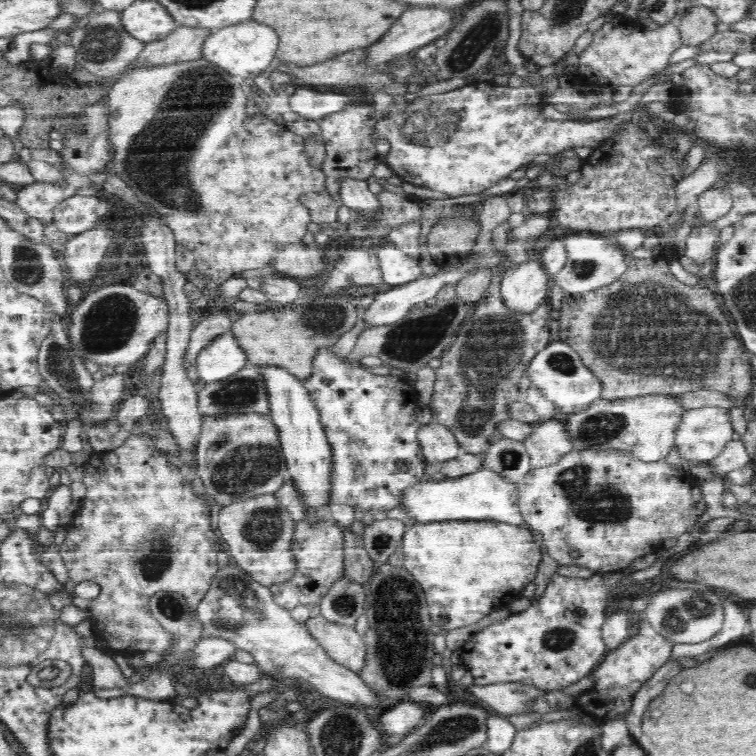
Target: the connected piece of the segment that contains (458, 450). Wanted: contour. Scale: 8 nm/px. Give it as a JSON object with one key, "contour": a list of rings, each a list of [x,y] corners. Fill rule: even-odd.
{"contour":[[[435,420],[420,426],[418,440],[421,443],[426,465],[446,463],[463,453],[463,448],[457,442],[454,433],[450,432],[449,427]]]}

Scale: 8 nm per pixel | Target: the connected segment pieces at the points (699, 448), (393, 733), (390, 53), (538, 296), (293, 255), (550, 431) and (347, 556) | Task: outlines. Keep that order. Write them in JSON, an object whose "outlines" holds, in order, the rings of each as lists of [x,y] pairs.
{"outlines":[[[[704,406],[686,410],[676,429],[675,448],[690,463],[706,462],[722,453],[732,434],[729,409]]],[[[408,700],[384,709],[380,722],[384,726],[384,732],[390,736],[390,741],[395,741],[418,727],[427,717],[426,710],[420,704]]],[[[428,6],[410,8],[408,12],[404,12],[400,16],[400,20],[394,26],[390,26],[390,30],[387,30],[386,34],[378,42],[374,42],[374,44],[369,45],[370,48],[364,49],[366,51],[366,60],[364,61],[368,65],[380,66],[393,58],[416,52],[422,46],[431,44],[441,36],[446,35],[454,26],[452,16],[454,16],[454,12],[450,9]]],[[[530,256],[530,260],[525,263],[514,262],[508,271],[502,275],[498,295],[513,312],[532,314],[544,301],[549,300],[548,290],[550,290],[550,286],[548,280],[550,280],[550,275],[542,267],[542,261]]],[[[304,243],[288,244],[276,248],[276,254],[268,264],[273,266],[279,275],[282,272],[288,276],[310,278],[326,269],[326,262],[322,259],[323,254],[324,248],[317,247],[315,244],[310,246]]],[[[562,417],[538,421],[532,434],[523,441],[532,469],[554,464],[560,457],[574,451],[566,425],[558,420],[562,420]]],[[[350,528],[344,530],[344,570],[345,577],[350,582],[366,587],[370,578],[375,574],[375,564],[369,557],[363,545],[362,535],[352,533]]]]}

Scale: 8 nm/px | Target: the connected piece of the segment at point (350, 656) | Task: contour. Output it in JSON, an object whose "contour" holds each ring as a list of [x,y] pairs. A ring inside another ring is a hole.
{"contour":[[[320,614],[306,620],[304,625],[334,662],[357,673],[364,668],[366,645],[355,628],[328,622]]]}

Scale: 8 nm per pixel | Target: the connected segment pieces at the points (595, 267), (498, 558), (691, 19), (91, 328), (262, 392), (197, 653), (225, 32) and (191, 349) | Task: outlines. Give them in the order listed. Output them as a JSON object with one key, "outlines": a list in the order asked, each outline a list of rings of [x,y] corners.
{"outlines":[[[[572,232],[568,238],[564,238],[568,260],[564,268],[551,276],[564,292],[570,295],[587,293],[600,286],[608,286],[612,282],[616,282],[624,270],[627,269],[624,262],[624,252],[618,246],[614,246],[615,242],[608,242],[606,236],[600,234],[588,234],[588,232]]],[[[494,521],[418,522],[409,525],[404,532],[403,567],[419,582],[431,621],[441,628],[448,631],[462,628],[482,620],[492,611],[508,608],[516,598],[523,598],[526,584],[534,581],[538,560],[542,560],[543,552],[534,541],[530,528],[492,522]]],[[[705,6],[690,7],[677,23],[684,46],[697,46],[717,30],[718,17]]],[[[125,282],[93,288],[74,305],[75,310],[67,317],[74,356],[81,356],[99,366],[115,367],[138,362],[146,357],[156,338],[167,333],[169,326],[169,307],[165,297],[137,291]]],[[[248,364],[237,374],[219,382],[206,383],[199,391],[199,411],[203,416],[222,416],[222,414],[269,414],[269,395],[266,383],[260,375],[260,366]]],[[[220,636],[204,637],[194,648],[190,664],[207,670],[230,660],[236,649],[236,645],[232,641],[227,641]]],[[[252,19],[213,30],[202,44],[202,56],[229,72],[233,77],[248,82],[268,70],[270,62],[276,56],[276,50],[278,50],[278,34],[270,26],[258,24]]],[[[227,309],[221,310],[221,314],[211,314],[204,317],[203,320],[193,328],[190,341],[185,351],[184,367],[189,368],[195,364],[198,354],[210,345],[210,342],[224,332],[230,332],[233,326],[232,320],[228,316]]]]}

